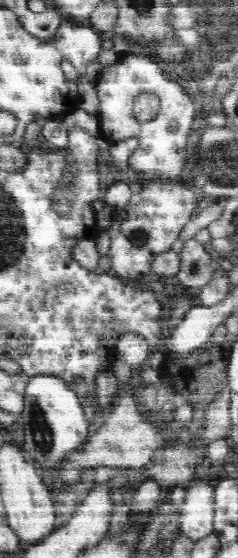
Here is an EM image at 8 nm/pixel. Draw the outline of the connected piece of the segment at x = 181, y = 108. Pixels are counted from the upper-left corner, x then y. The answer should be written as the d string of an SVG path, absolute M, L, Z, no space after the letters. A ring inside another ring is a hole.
M128 52L127 59L119 59L111 69L101 73L101 93L98 117L101 120L101 135L106 141L135 139L139 147L129 158L131 171L161 173L167 177L177 177L185 169L187 157L187 137L195 121L195 105L191 96L185 93L187 85L168 74L159 63L151 61L148 54ZM141 92L154 93L160 100L159 115L154 120L139 124L134 115L134 104Z

